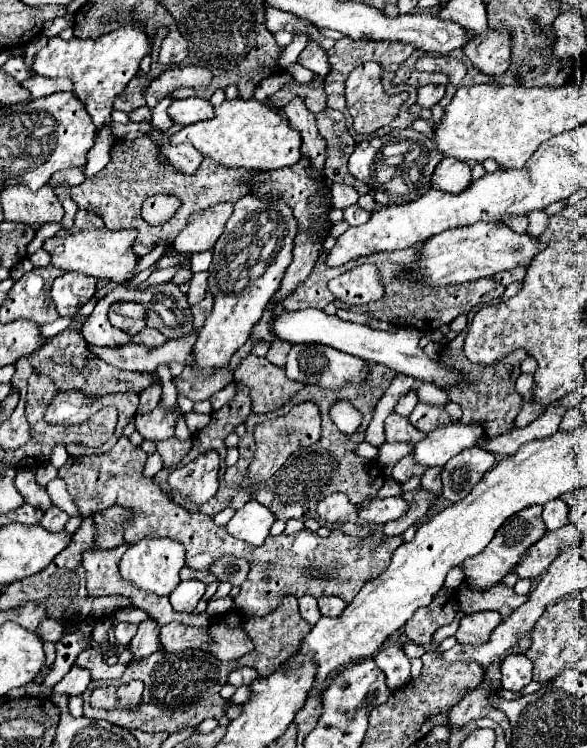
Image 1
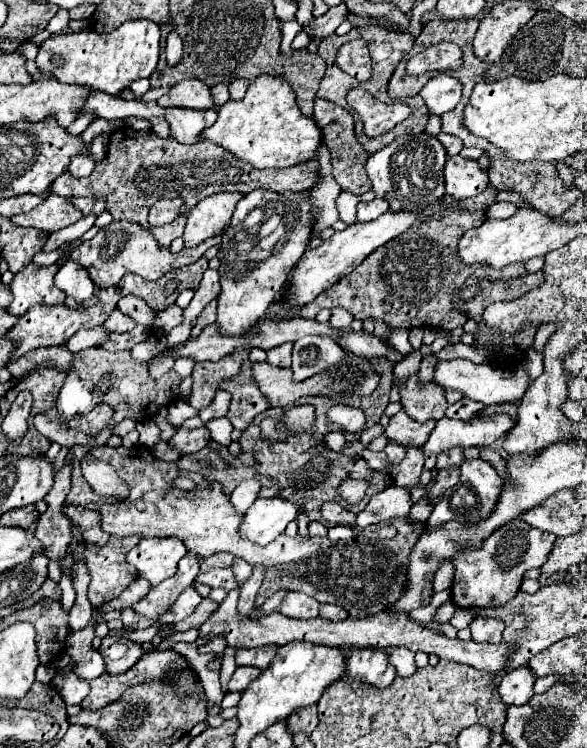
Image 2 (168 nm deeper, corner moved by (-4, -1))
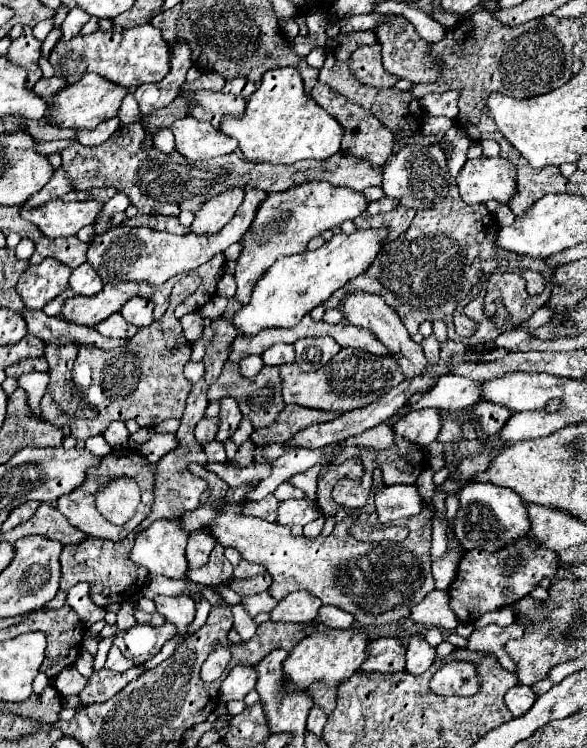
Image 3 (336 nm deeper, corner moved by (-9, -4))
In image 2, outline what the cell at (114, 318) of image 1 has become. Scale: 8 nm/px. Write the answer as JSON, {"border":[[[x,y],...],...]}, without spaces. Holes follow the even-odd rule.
{"border":[[[117,308],[111,312],[111,316],[105,320],[105,324],[103,324],[109,332],[129,332],[129,330],[133,330],[133,326],[135,326],[135,322],[129,318],[129,316],[125,316],[125,314],[121,314]]]}

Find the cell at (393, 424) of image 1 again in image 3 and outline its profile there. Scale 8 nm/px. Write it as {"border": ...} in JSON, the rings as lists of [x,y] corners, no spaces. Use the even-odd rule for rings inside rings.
{"border":[[[434,409],[412,411],[406,417],[402,417],[398,423],[394,423],[392,429],[394,433],[402,435],[406,441],[426,447],[438,437],[442,429],[442,415],[440,411],[434,411]]]}

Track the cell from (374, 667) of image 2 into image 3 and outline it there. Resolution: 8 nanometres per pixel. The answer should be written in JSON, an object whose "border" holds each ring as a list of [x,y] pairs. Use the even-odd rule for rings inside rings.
{"border":[[[394,637],[374,639],[368,643],[366,651],[368,651],[368,659],[362,663],[364,673],[394,675],[398,671],[404,671],[406,647],[398,639],[394,639]]]}

